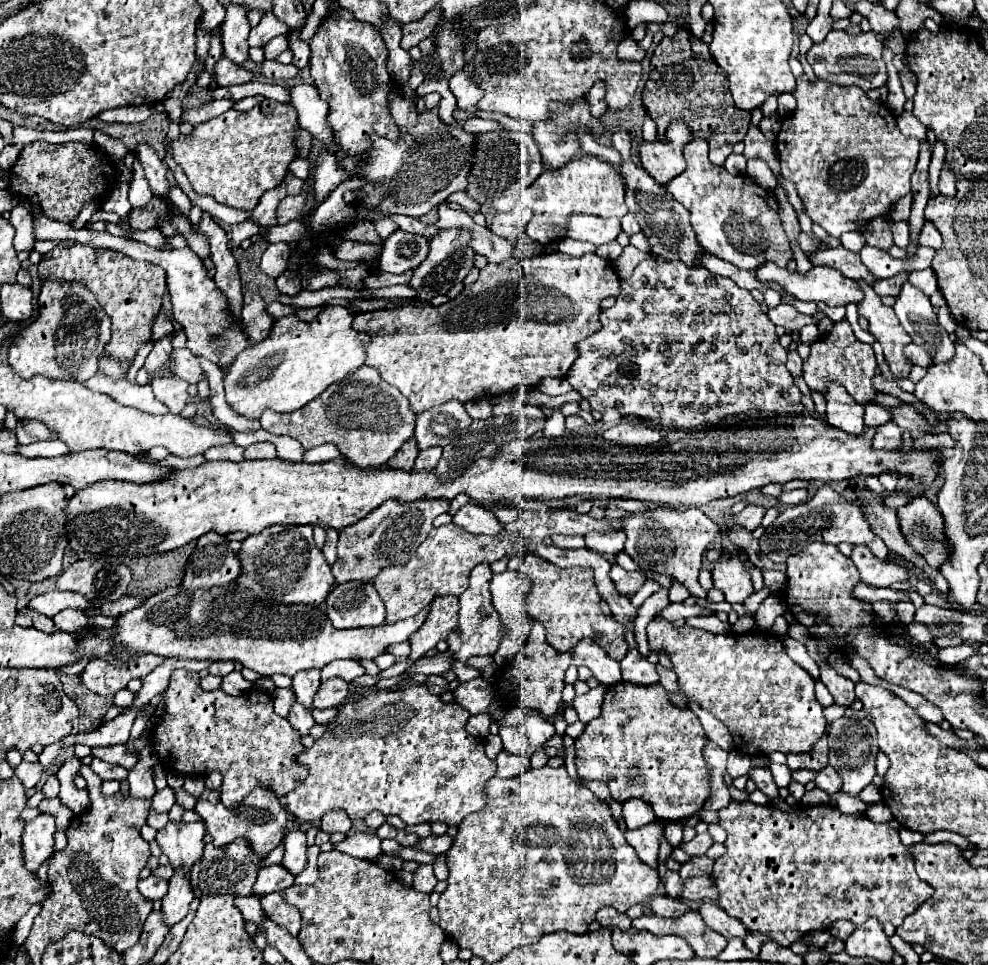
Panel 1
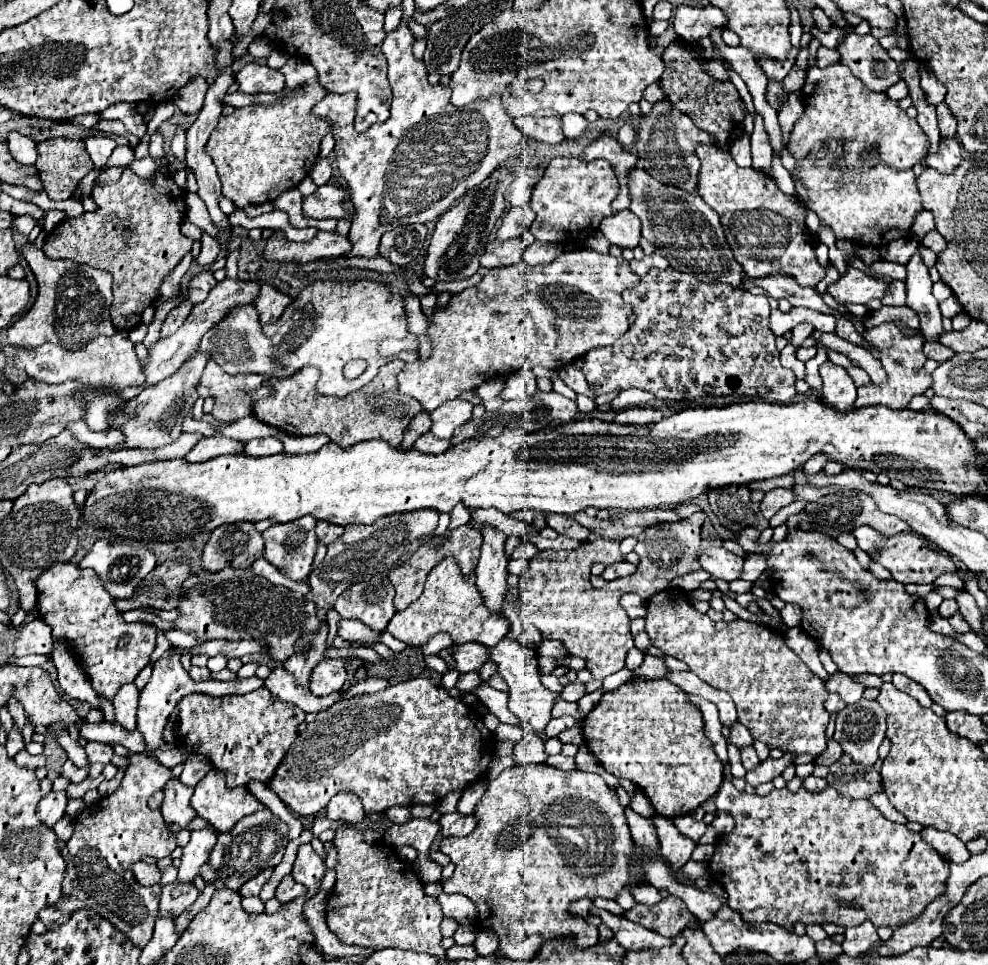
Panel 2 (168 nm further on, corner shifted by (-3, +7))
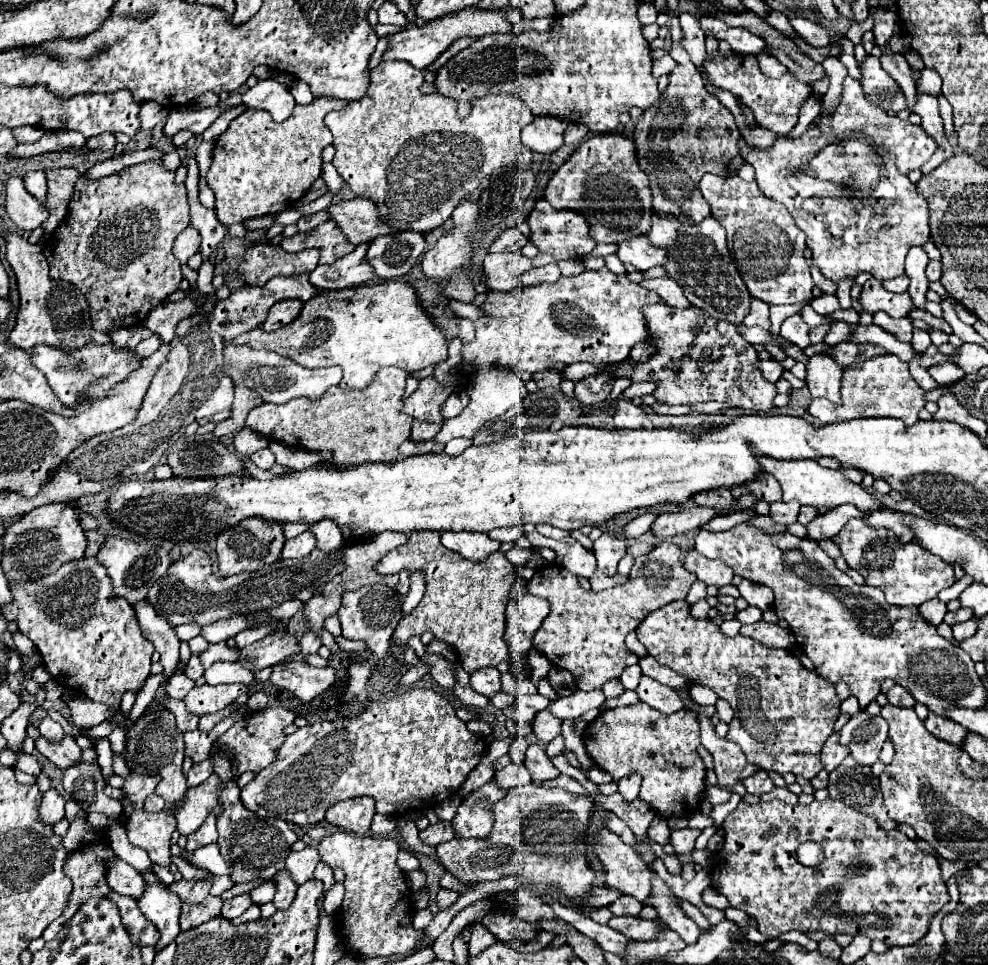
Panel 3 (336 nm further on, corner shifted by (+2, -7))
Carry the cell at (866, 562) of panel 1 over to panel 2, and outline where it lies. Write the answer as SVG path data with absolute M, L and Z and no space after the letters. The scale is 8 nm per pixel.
M861 525L861 527L853 529L853 535L857 539L857 547L869 551L871 559L881 563L887 571L891 571L893 579L903 583L903 585L933 583L941 573L957 573L959 571L959 565L953 561L953 557L943 555L937 547L933 549L919 533L903 531L903 533L897 533L893 537L881 537L881 533L877 533L873 527Z

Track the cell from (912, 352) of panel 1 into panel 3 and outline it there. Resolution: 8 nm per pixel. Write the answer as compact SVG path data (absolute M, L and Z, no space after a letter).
M950 361L930 367L928 373L934 377L934 381L938 385L952 385L952 383L956 383L958 379L962 379L966 375L964 371L960 371L960 367L956 367L956 363L950 363Z

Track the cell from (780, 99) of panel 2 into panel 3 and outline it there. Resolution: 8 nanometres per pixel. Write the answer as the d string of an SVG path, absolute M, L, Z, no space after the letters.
M720 53L714 55L712 61L704 61L704 73L708 79L722 89L728 89L730 93L738 95L752 111L760 127L774 131L778 135L786 135L798 121L798 109L802 101L812 93L812 87L808 83L796 81L790 73L786 73L780 79L770 79L764 77L758 69L758 61L754 55L738 55L734 53L732 57L722 57Z

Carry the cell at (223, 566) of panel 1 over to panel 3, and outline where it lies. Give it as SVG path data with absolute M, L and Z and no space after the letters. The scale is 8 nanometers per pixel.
M244 519L236 527L224 531L216 541L216 555L218 555L218 569L222 577L238 575L242 571L258 571L268 563L274 563L280 557L284 545L282 525L268 527L268 523L260 523L260 519Z

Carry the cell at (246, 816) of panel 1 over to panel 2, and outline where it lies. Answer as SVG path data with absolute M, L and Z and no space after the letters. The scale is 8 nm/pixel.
M211 769L195 787L191 807L197 817L211 823L217 831L229 831L241 817L263 809L245 787L229 789L225 785L225 771Z

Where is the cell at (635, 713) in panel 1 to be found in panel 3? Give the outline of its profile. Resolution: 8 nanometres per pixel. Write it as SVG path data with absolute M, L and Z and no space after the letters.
M646 703L602 711L582 733L588 757L618 783L624 775L642 775L640 801L660 817L692 817L706 791L706 767L696 747L700 745L700 721L690 709L664 715Z

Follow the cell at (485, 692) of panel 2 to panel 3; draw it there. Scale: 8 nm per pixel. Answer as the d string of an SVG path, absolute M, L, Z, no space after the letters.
M460 665L456 667L456 675L458 675L458 683L456 683L456 687L454 687L454 695L456 695L464 705L468 705L468 707L486 709L486 707L490 705L490 701L488 701L484 695L472 691L472 687L468 687L468 675L462 671Z

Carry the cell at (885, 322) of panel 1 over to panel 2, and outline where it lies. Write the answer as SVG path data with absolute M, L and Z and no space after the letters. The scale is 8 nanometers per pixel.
M883 323L877 325L873 329L865 329L863 333L863 341L865 341L865 349L875 347L881 353L881 367L887 373L887 383L885 385L865 385L857 389L857 401L855 407L867 407L867 405L885 405L891 409L903 409L909 405L911 397L915 395L923 395L933 379L927 371L923 371L923 363L927 361L925 353L923 353L923 337L915 335L915 337L905 337L895 325L891 323Z

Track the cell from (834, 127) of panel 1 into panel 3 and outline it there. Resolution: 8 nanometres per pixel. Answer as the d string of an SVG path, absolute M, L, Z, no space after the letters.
M846 77L842 83L842 95L840 103L834 107L832 113L820 113L814 125L822 135L846 135L846 133L864 133L868 135L878 147L884 147L884 151L894 159L894 165L900 173L908 175L910 171L922 167L930 155L936 151L936 143L930 135L926 135L918 125L912 125L910 121L902 121L898 117L888 115L886 111L880 111L878 107L870 105L864 99L860 81Z

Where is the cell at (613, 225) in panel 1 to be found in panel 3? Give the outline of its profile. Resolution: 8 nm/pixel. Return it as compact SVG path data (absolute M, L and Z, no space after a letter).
M638 235L638 237L618 243L616 255L624 265L632 265L640 271L662 265L666 261L666 251L648 245L646 235Z

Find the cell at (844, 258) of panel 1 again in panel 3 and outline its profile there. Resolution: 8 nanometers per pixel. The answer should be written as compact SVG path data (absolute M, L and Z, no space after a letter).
M900 275L896 279L886 279L882 281L882 285L888 289L888 291L894 291L894 293L902 293L908 289L908 277L906 275Z

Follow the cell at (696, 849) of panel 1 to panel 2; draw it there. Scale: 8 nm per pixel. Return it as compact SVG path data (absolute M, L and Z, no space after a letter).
M691 815L675 817L673 823L675 823L675 827L677 827L685 837L689 837L689 839L693 839L693 841L699 841L699 837L701 837L701 835L705 833L705 829L707 829L707 825L705 825L703 821L695 821Z

